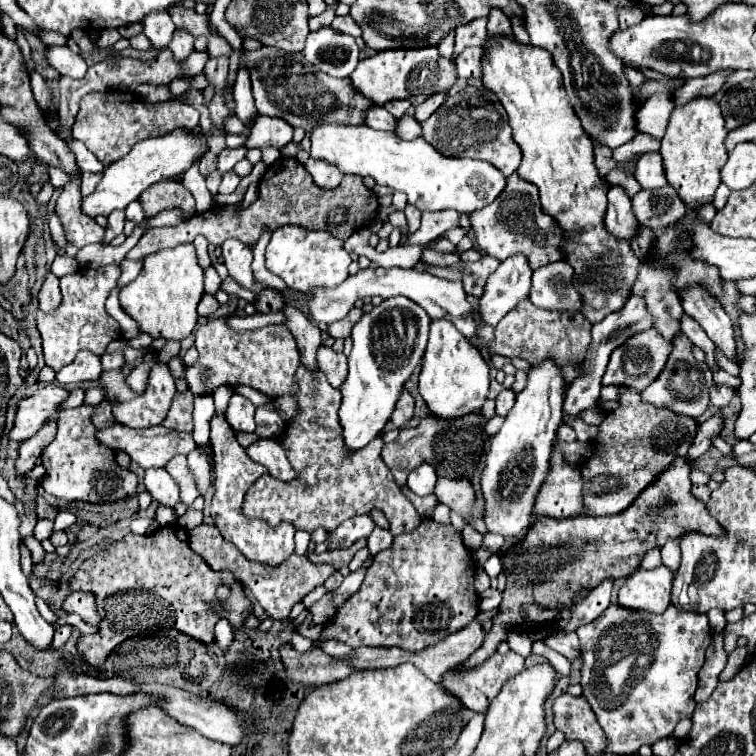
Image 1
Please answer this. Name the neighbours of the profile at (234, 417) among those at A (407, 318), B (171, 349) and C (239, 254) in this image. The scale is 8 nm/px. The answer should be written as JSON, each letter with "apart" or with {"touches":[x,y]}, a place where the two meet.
{"A":"apart","B":"apart","C":"apart"}

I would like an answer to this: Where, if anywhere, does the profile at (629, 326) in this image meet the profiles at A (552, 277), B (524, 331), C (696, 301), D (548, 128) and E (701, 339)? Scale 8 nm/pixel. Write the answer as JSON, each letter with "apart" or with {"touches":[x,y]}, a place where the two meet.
{"A":"apart","B":{"touches":[588,345]},"C":"apart","D":{"touches":[613,312]},"E":"apart"}

